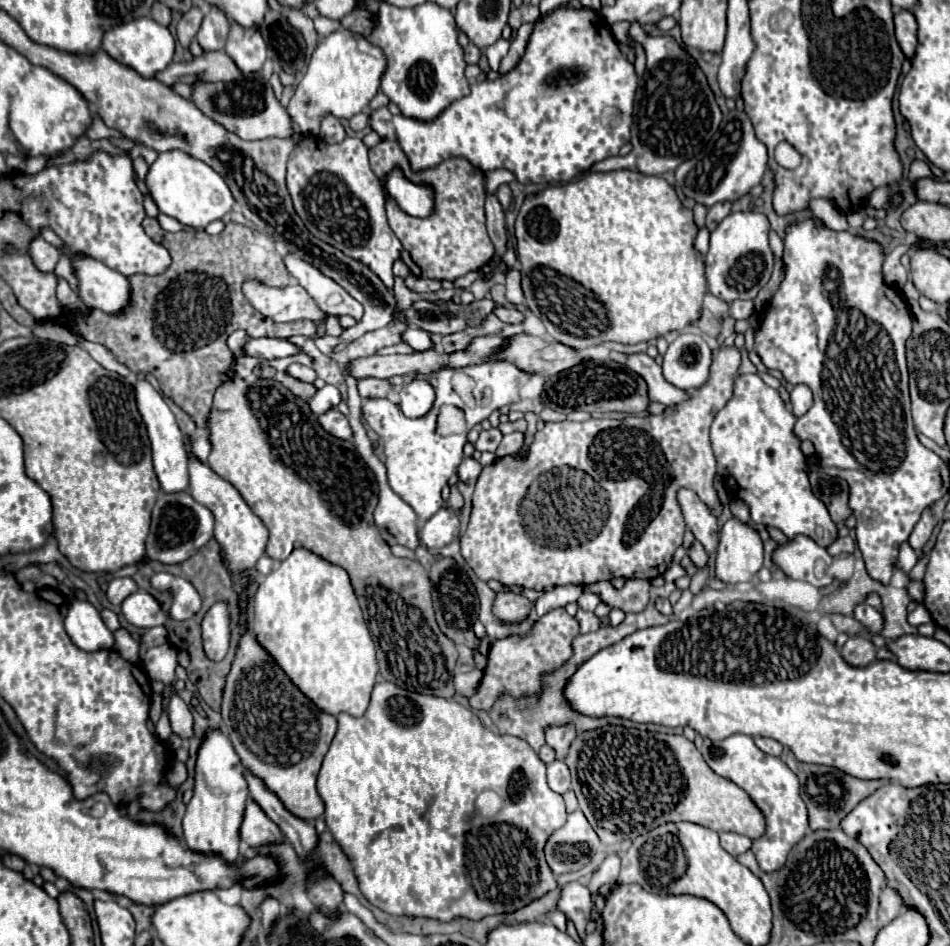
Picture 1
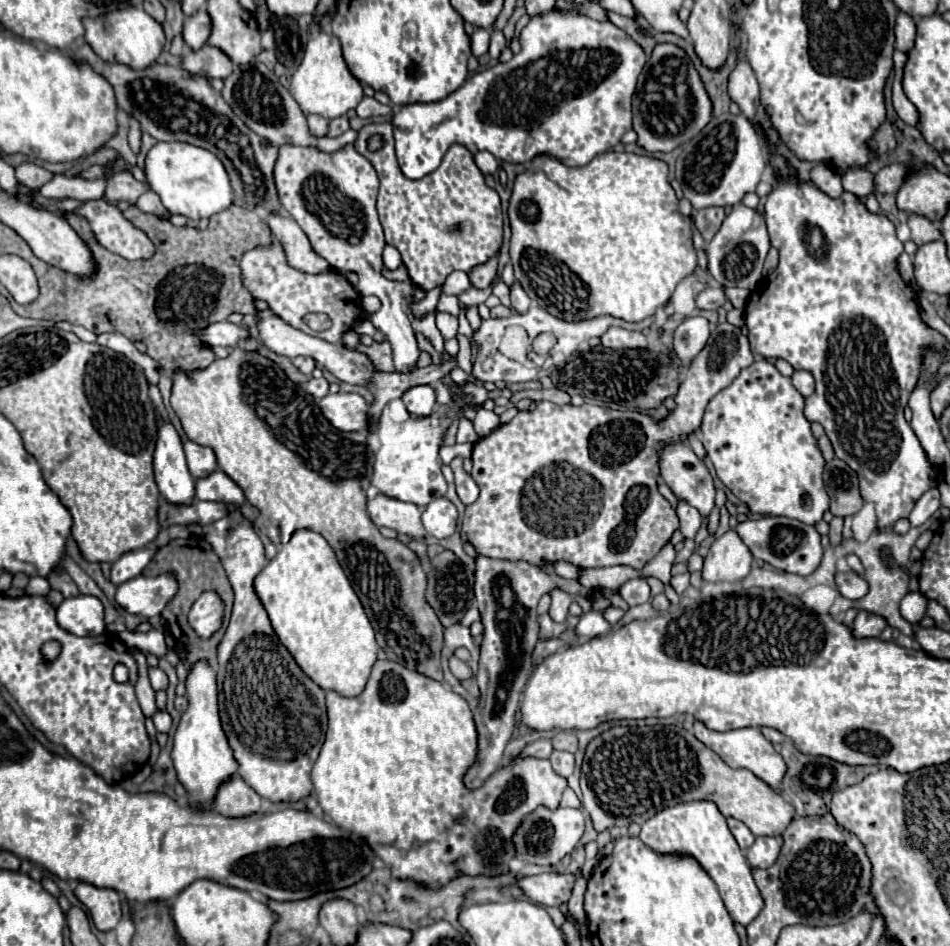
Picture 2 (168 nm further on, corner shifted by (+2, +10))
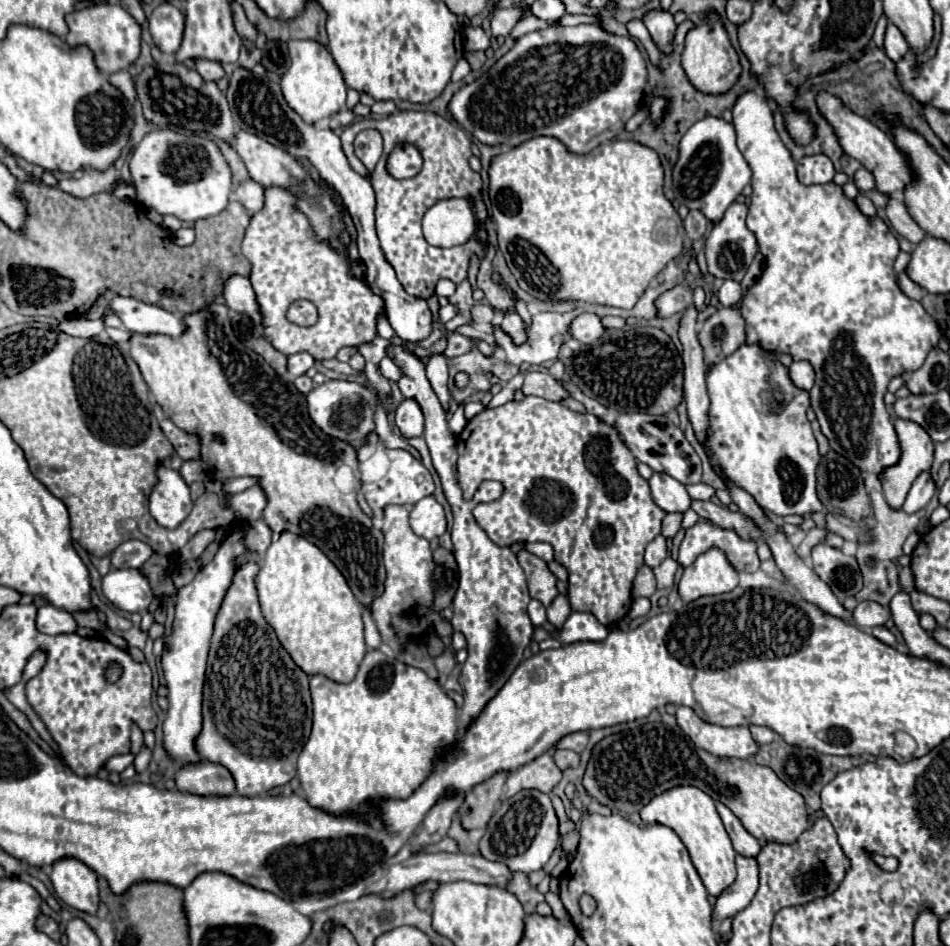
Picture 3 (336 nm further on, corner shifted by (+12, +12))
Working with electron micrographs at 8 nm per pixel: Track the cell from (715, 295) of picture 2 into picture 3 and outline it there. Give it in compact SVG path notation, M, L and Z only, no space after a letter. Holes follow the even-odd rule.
M673 286L671 290L663 292L657 300L655 300L655 310L657 310L657 318L669 318L677 312L683 312L693 300L693 290L687 286Z

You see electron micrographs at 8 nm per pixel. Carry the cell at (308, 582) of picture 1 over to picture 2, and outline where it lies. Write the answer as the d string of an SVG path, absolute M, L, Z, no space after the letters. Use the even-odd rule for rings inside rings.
M297 530L257 574L255 590L281 644L301 670L323 690L353 698L365 690L377 660L377 640L329 542L311 530Z

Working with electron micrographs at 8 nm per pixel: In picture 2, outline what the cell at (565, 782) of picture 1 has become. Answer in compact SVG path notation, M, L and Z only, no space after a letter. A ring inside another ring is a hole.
M553 750L551 754L551 766L557 774L561 774L563 778L569 778L573 774L575 768L575 758L571 752L561 752L561 750Z

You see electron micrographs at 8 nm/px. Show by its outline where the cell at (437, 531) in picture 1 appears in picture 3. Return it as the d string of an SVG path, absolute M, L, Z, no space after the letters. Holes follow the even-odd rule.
M433 496L419 500L413 506L413 510L409 514L409 520L411 520L413 532L421 538L427 538L427 540L439 538L447 530L445 510Z

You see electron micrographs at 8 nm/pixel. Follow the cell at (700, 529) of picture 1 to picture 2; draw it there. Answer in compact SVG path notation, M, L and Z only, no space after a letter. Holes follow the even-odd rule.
M673 444L661 450L659 466L661 478L673 494L707 518L715 506L715 486L705 462L701 462L687 444Z

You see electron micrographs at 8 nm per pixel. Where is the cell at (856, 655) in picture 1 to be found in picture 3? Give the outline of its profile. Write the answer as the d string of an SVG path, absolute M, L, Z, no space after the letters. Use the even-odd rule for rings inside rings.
M859 602L857 608L853 610L855 626L861 630L883 626L889 620L889 616L891 616L889 608L883 608L881 604L875 604L875 602Z

